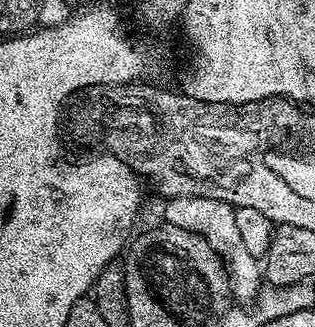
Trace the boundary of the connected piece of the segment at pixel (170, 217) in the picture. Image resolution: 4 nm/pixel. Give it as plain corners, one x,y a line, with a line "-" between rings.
196,196
167,199
162,205
163,219
175,227
191,231
201,236
223,260
227,268
230,298
240,304
250,304
261,290
261,263
254,251
245,245
241,237
241,229
237,229
236,208
225,201
216,199
198,199

